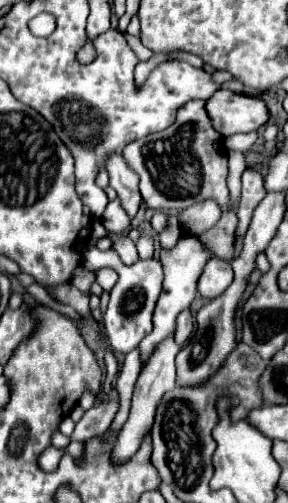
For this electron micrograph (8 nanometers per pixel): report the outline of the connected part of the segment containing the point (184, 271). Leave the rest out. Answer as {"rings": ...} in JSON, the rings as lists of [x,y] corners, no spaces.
{"rings":[[[186,234],[178,240],[178,244],[172,250],[160,250],[160,262],[164,266],[164,286],[162,286],[162,294],[158,298],[156,310],[154,310],[154,330],[140,342],[138,350],[140,350],[140,366],[144,366],[148,362],[148,358],[152,356],[152,352],[156,350],[156,346],[170,338],[174,334],[174,326],[176,326],[176,316],[190,306],[190,302],[196,296],[196,284],[200,278],[200,272],[204,268],[204,264],[210,260],[210,252],[200,244],[200,238],[196,234]]]}

